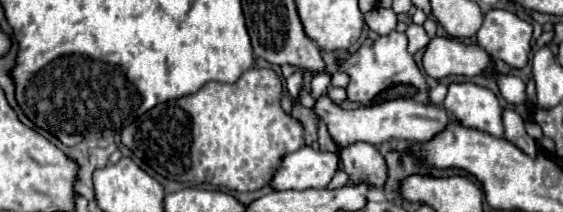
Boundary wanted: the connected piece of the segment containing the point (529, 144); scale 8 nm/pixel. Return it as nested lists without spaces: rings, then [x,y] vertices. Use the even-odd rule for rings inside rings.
[[[512,108],[502,110],[502,122],[504,122],[504,138],[506,140],[510,140],[512,144],[516,144],[522,152],[526,152],[532,158],[540,152],[538,142],[526,134],[522,116],[516,110],[512,110]]]

